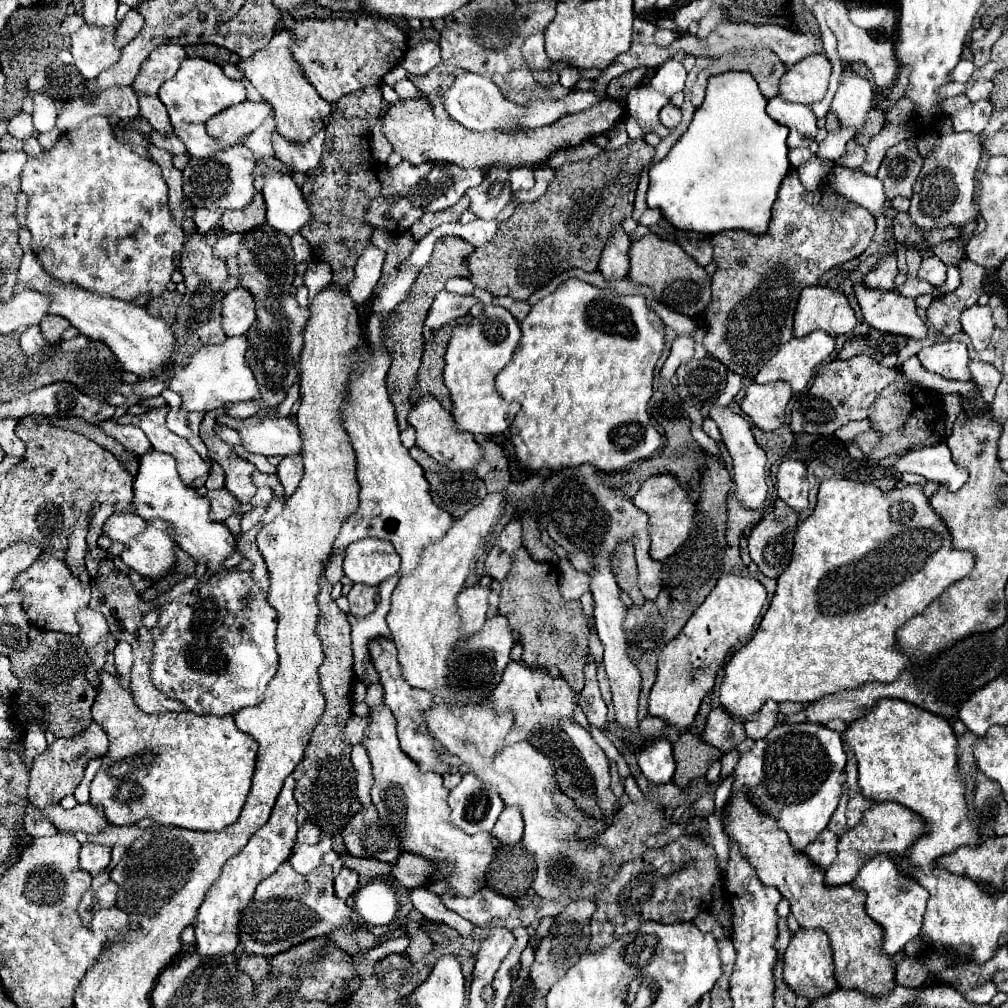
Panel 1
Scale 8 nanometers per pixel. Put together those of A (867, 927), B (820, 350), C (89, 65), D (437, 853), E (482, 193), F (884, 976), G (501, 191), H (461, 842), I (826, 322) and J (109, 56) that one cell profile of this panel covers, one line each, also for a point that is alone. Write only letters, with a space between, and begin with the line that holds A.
A F
B
C J
D H
E G
I

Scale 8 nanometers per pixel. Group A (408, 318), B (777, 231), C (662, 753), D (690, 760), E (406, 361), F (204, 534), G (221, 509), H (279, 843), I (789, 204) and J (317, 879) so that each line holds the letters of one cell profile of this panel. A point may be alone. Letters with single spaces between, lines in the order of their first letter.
A E
B I
C
D
F
G
H
J

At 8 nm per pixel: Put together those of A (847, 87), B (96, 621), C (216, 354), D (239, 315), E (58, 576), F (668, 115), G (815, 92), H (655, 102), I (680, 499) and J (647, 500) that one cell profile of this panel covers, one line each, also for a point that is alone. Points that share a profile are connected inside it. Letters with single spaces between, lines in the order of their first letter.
A
B
C
D
E
F
G
H
I J

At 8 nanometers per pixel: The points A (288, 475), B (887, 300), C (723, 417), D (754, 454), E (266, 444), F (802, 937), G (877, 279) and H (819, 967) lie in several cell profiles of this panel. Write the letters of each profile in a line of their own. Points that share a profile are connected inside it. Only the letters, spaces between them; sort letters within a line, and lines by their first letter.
A
B
C D
E
F H
G

